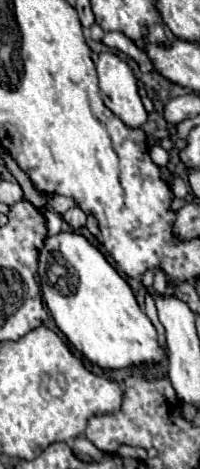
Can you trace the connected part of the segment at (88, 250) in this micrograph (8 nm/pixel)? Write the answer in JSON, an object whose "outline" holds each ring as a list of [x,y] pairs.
{"outline":[[[60,233],[46,239],[44,251],[40,253],[40,287],[44,301],[66,339],[92,363],[108,371],[128,369],[134,365],[156,365],[166,361],[166,351],[158,343],[158,333],[146,313],[140,311],[130,285],[118,275],[118,271],[106,261],[106,257],[80,233]]]}

